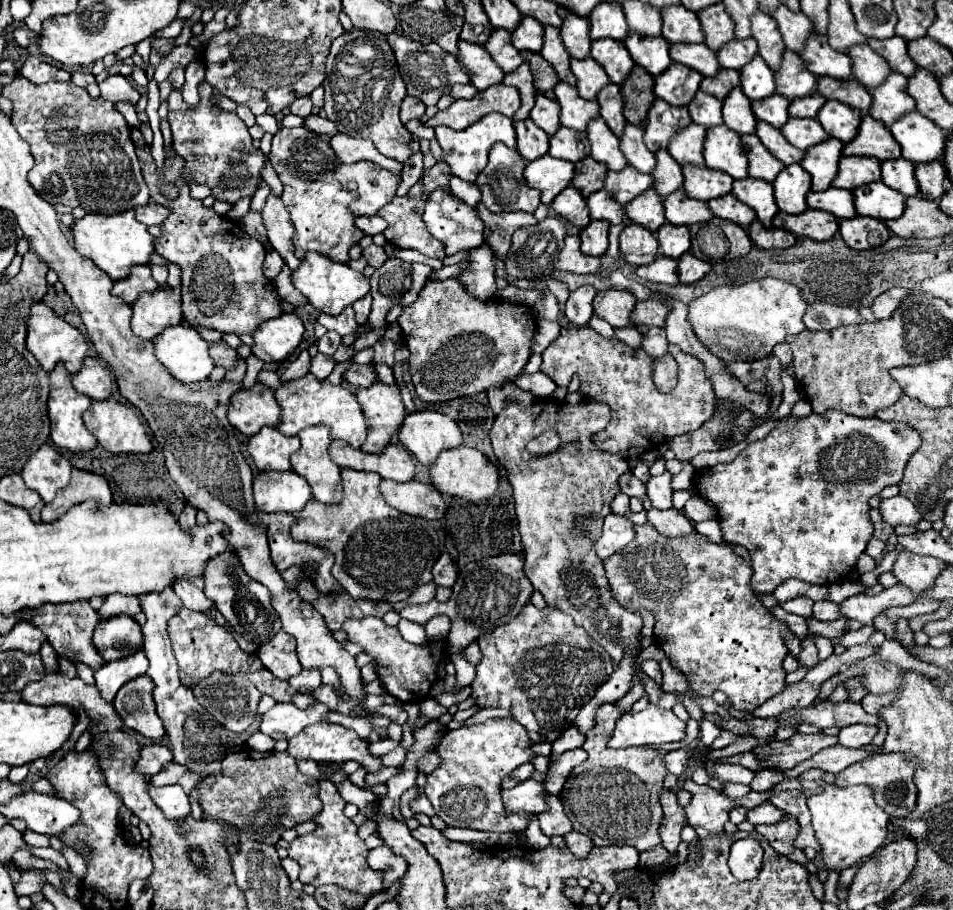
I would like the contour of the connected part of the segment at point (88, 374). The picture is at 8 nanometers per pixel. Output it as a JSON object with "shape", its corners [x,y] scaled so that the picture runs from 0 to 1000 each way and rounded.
{"shape":[[[91,393],[87,407],[77,413],[77,426],[95,440],[112,440],[119,429],[119,411],[106,393]]]}

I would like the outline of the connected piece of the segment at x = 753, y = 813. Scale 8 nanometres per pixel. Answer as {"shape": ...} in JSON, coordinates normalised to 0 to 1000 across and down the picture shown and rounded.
{"shape":[[[801,881],[801,884],[796,884],[794,888],[790,888],[790,890],[784,892],[784,903],[792,905],[792,908],[794,908],[794,905],[811,905],[811,903],[815,903],[822,895],[824,895],[824,892],[817,890],[817,888],[813,888],[809,881]]]}

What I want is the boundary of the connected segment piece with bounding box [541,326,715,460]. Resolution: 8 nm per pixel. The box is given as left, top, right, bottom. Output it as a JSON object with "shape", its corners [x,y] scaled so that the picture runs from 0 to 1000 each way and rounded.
{"shape":[[[589,360],[587,369],[576,378],[576,382],[570,387],[570,402],[568,409],[572,409],[584,424],[595,424],[599,420],[601,411],[608,411],[610,415],[610,426],[608,431],[614,433],[614,440],[626,440],[626,442],[637,442],[643,451],[643,459],[637,466],[633,475],[626,475],[624,488],[626,492],[635,497],[650,499],[654,503],[671,503],[679,495],[692,492],[692,488],[700,486],[704,479],[721,477],[738,468],[738,464],[748,455],[750,448],[750,431],[748,422],[740,411],[740,402],[736,400],[733,393],[719,389],[711,380],[702,378],[701,387],[707,392],[711,400],[711,422],[704,433],[696,433],[687,426],[685,422],[685,393],[675,387],[675,382],[662,382],[656,376],[643,371],[637,374],[631,367],[626,367],[622,360]]]}

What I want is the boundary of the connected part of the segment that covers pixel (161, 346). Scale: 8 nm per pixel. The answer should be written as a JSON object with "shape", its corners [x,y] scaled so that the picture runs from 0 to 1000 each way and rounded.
{"shape":[[[196,356],[173,360],[161,378],[167,398],[179,409],[182,415],[194,422],[217,418],[226,404],[224,393],[219,391],[219,378]]]}

